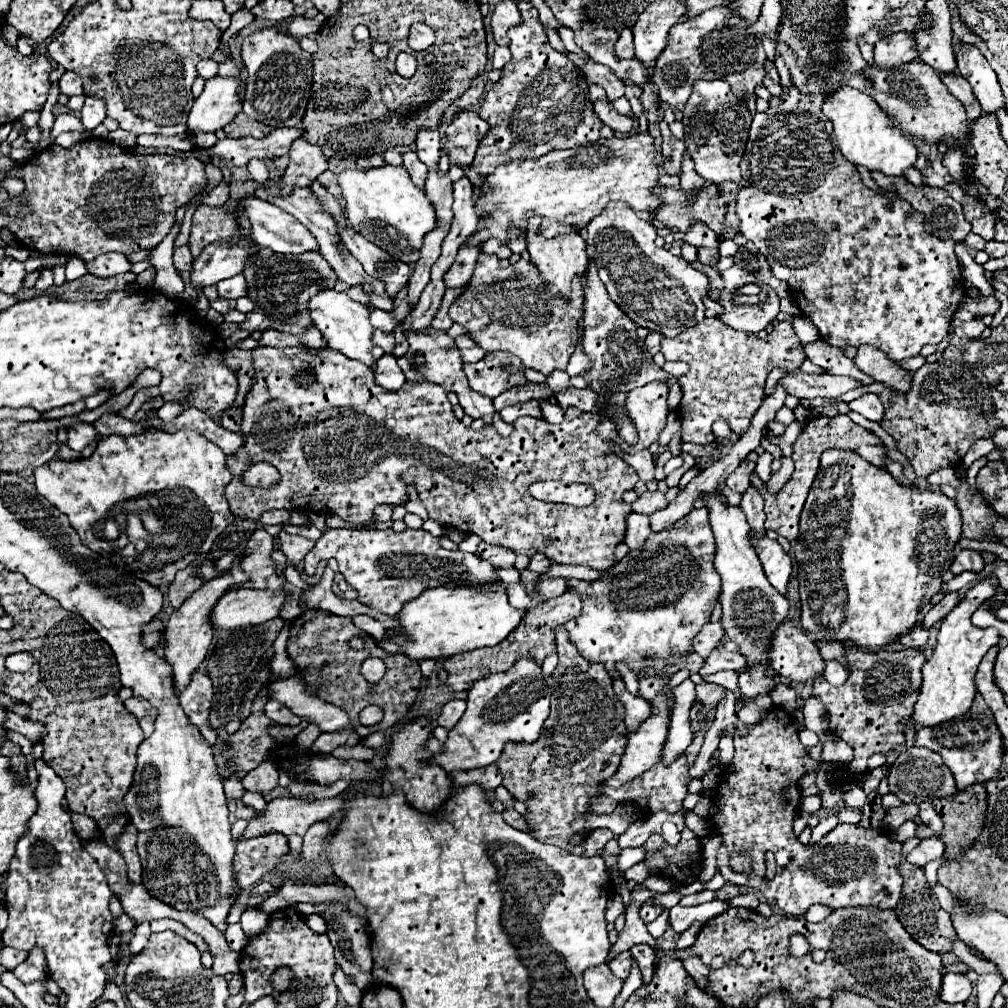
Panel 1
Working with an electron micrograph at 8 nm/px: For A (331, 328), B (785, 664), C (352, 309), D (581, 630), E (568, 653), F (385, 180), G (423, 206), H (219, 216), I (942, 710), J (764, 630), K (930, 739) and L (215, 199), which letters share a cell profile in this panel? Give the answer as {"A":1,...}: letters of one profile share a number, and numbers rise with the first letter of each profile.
{"A":1,"B":2,"C":1,"D":3,"E":4,"F":5,"G":5,"H":6,"I":7,"J":8,"K":9,"L":10}

